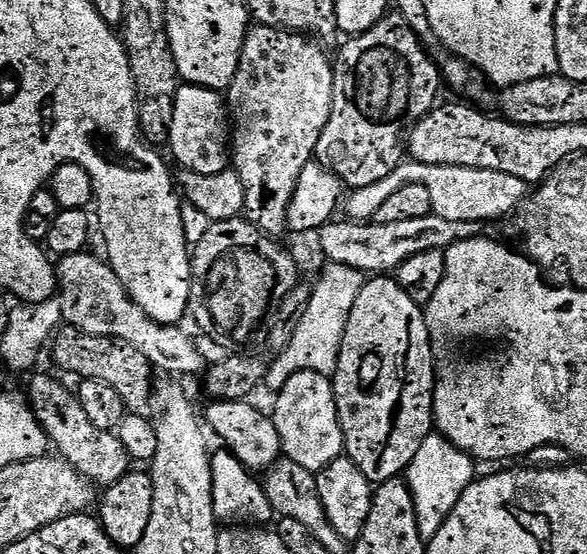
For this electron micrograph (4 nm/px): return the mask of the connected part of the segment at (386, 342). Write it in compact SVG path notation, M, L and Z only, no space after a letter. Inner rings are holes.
M384 274L377 275L375 278L369 279L365 283L364 289L358 294L358 298L354 302L354 310L350 310L350 318L346 322L344 336L340 340L340 357L338 358L336 371L331 377L331 382L336 395L336 409L340 419L340 429L344 435L344 451L346 456L352 460L354 466L373 485L381 484L387 480L395 480L401 474L407 473L414 454L418 454L418 446L422 446L424 439L433 435L434 432L432 399L436 393L436 366L432 350L432 337L428 335L428 323L424 321L424 308L415 304L410 298L410 294L406 294L406 290L402 290L402 286L396 284L395 279Z

